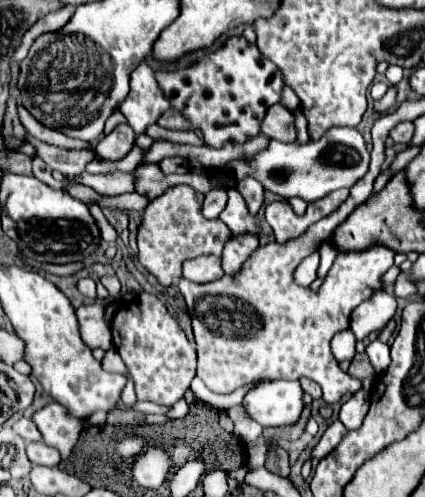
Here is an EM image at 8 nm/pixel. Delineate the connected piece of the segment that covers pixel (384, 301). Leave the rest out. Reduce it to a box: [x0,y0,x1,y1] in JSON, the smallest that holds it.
[351,291,397,341]

